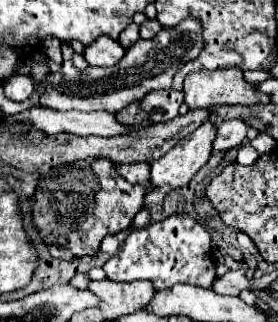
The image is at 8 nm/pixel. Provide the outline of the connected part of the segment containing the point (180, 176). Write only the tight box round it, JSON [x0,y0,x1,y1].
[151,121,215,189]

